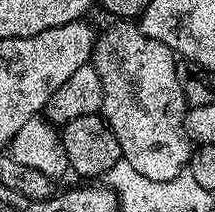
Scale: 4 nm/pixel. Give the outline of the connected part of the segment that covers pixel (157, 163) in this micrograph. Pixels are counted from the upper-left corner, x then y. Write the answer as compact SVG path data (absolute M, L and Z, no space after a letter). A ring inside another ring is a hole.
M121 20L93 45L92 66L103 80L100 113L119 140L121 157L149 180L175 180L189 164L191 143L185 135L185 97L179 88L177 63L172 50L151 40L140 25Z

